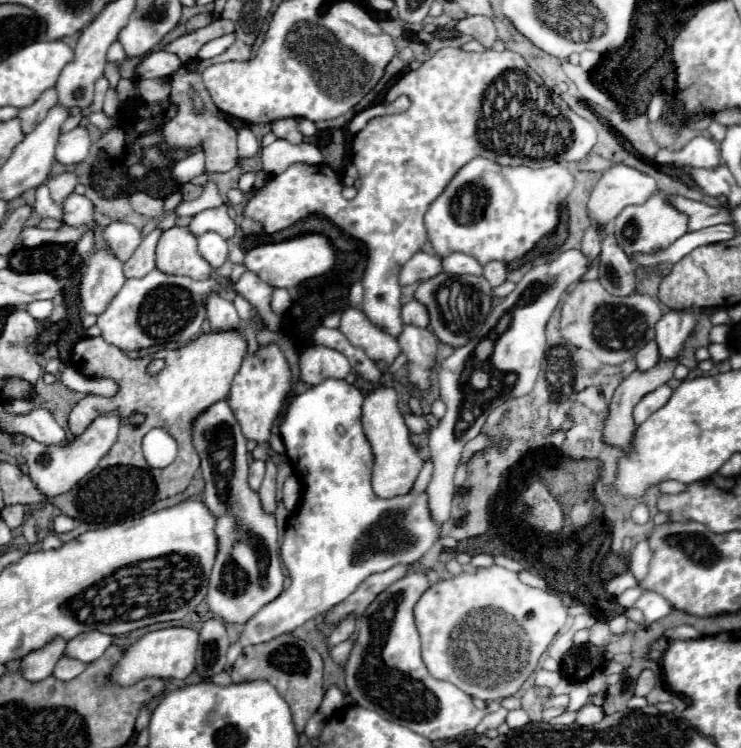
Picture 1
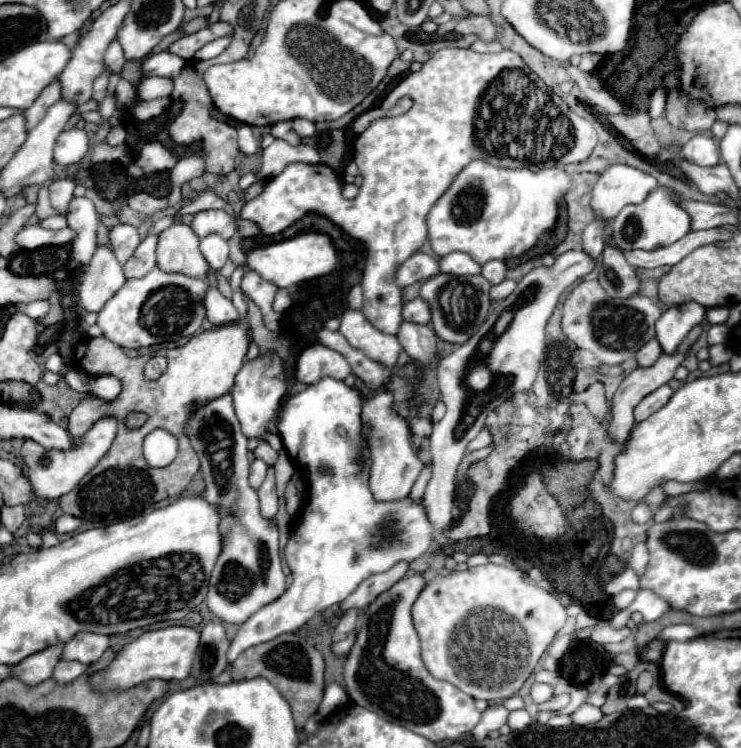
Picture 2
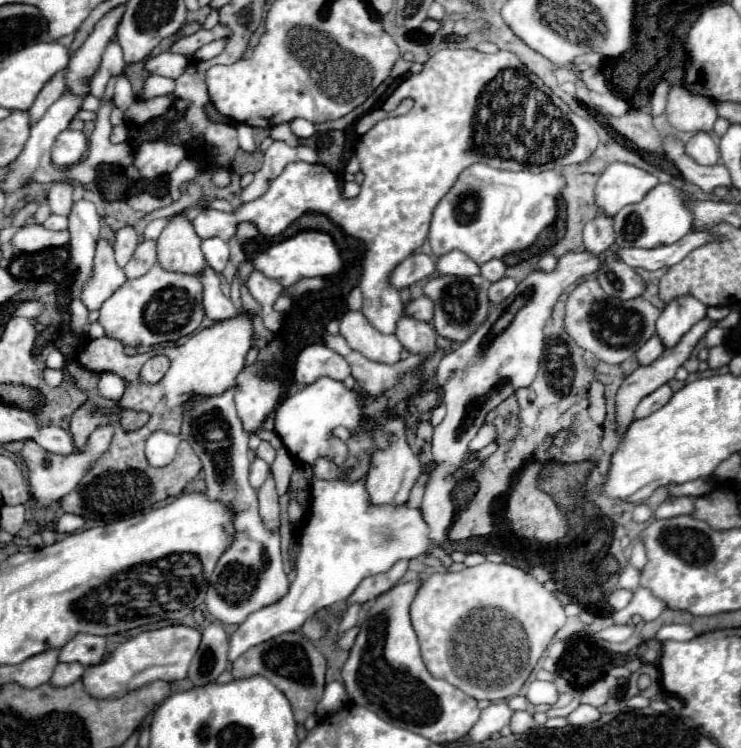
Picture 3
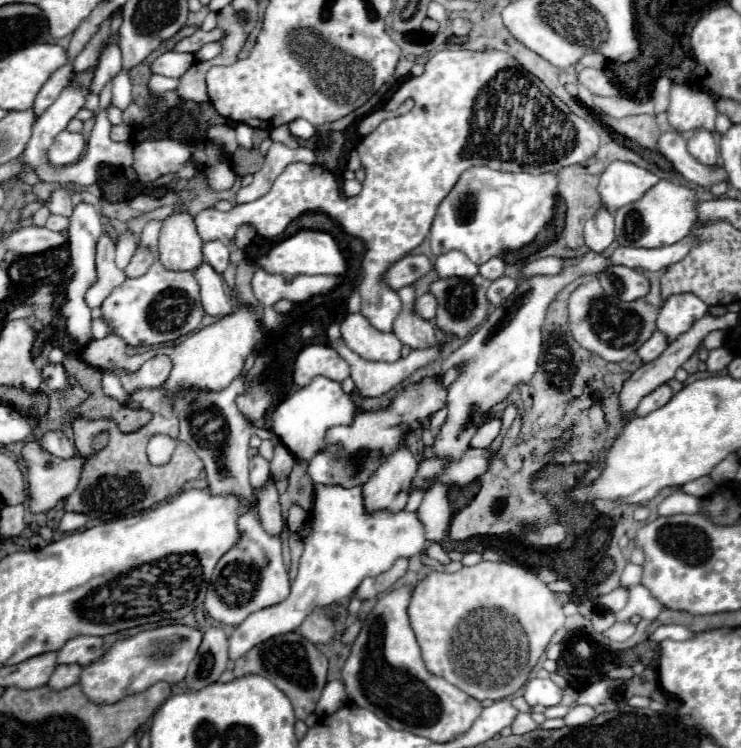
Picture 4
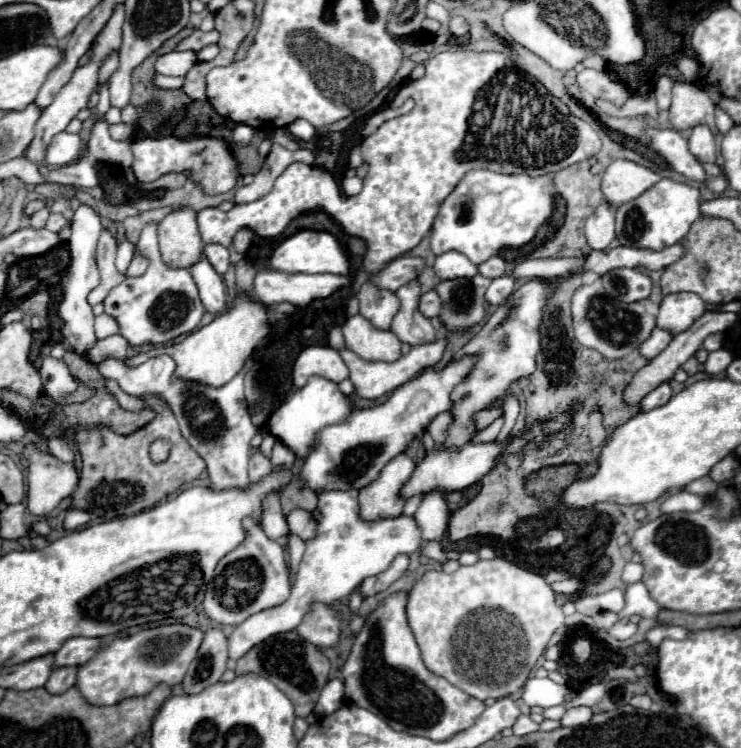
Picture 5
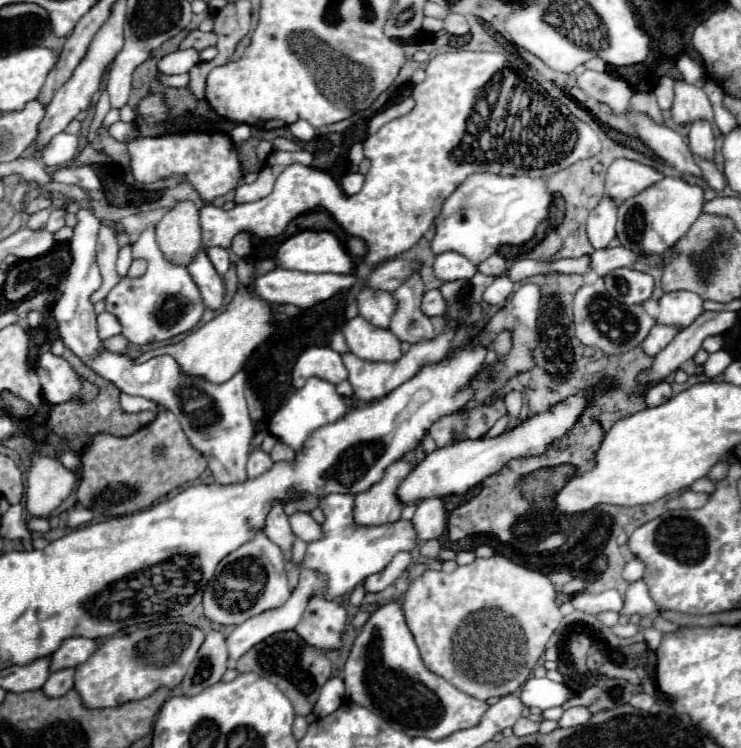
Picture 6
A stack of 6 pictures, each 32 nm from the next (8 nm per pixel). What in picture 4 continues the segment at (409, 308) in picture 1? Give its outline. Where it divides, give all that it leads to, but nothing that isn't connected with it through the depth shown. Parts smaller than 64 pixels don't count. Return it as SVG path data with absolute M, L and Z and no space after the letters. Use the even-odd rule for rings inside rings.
M424 294L424 296L416 298L412 310L416 316L420 316L424 320L432 320L436 316L436 298L432 294Z

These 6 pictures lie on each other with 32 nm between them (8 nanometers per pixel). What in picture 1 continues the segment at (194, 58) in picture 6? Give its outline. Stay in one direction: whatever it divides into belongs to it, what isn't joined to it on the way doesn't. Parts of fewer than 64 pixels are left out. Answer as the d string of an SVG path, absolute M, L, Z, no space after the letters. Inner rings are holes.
M158 50L158 52L150 52L148 56L142 58L142 62L136 66L136 76L140 80L166 78L166 76L174 74L180 66L182 66L182 62L176 56L172 56L164 50Z

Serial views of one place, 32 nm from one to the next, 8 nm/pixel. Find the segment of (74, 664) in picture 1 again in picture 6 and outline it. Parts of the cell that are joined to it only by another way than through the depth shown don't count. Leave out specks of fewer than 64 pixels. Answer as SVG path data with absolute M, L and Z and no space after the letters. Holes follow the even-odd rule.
M64 668L52 672L42 690L48 692L48 696L64 696L64 692L68 692L72 686L74 686L74 668Z

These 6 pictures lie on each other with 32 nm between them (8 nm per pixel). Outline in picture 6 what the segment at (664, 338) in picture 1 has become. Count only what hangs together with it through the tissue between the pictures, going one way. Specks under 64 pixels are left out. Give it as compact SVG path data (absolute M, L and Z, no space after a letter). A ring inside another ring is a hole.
M668 292L660 298L658 324L686 328L702 312L704 312L702 298L698 294L694 294L694 292Z

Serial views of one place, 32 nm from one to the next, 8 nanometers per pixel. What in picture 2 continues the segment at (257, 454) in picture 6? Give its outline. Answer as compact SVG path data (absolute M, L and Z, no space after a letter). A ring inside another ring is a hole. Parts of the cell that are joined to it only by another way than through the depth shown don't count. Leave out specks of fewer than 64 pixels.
M254 460L254 462L250 464L250 486L252 486L254 490L258 490L260 484L264 482L266 470L268 470L268 464L262 462L262 460Z

